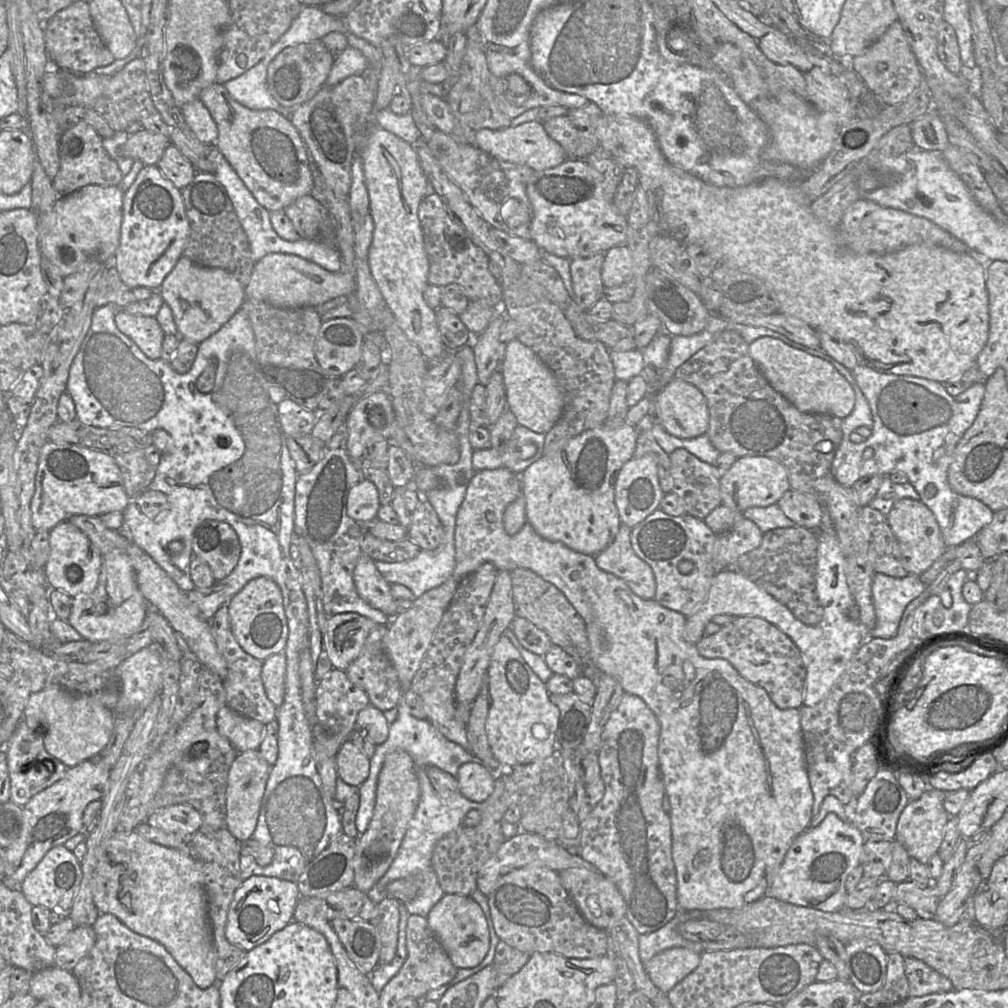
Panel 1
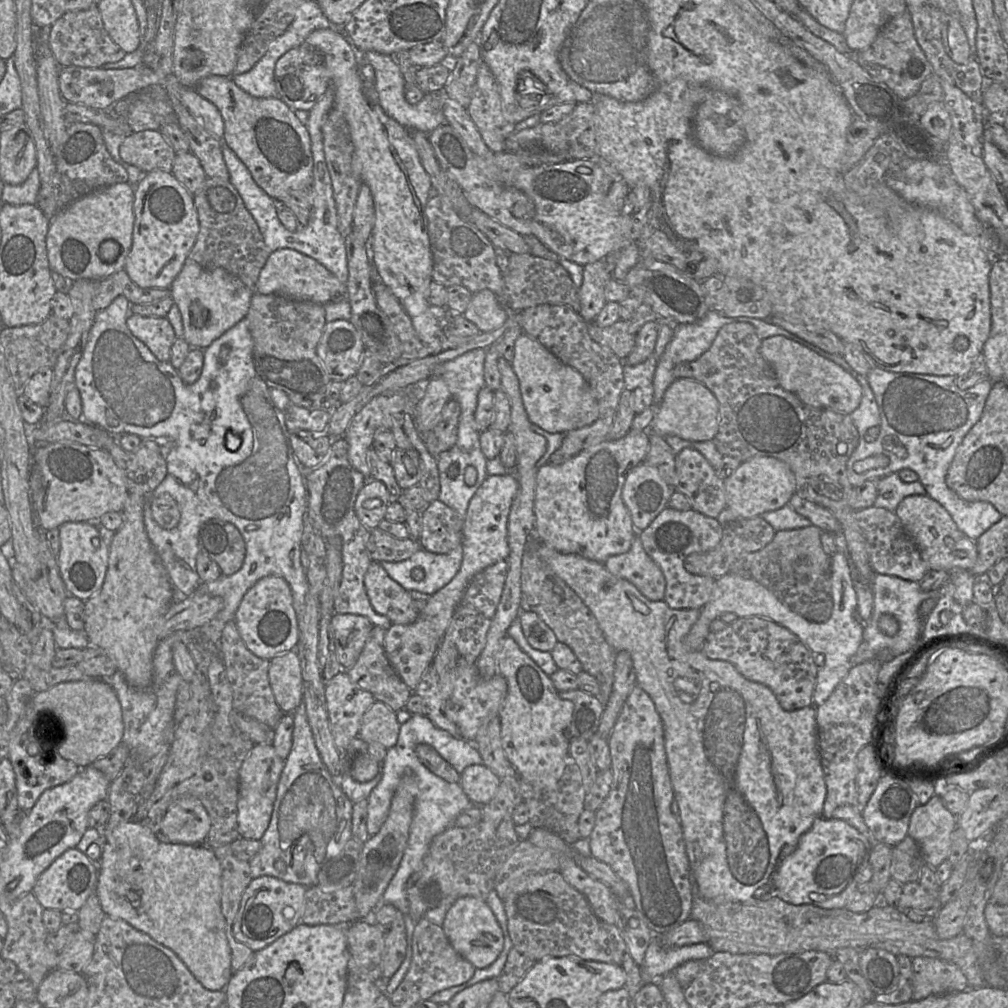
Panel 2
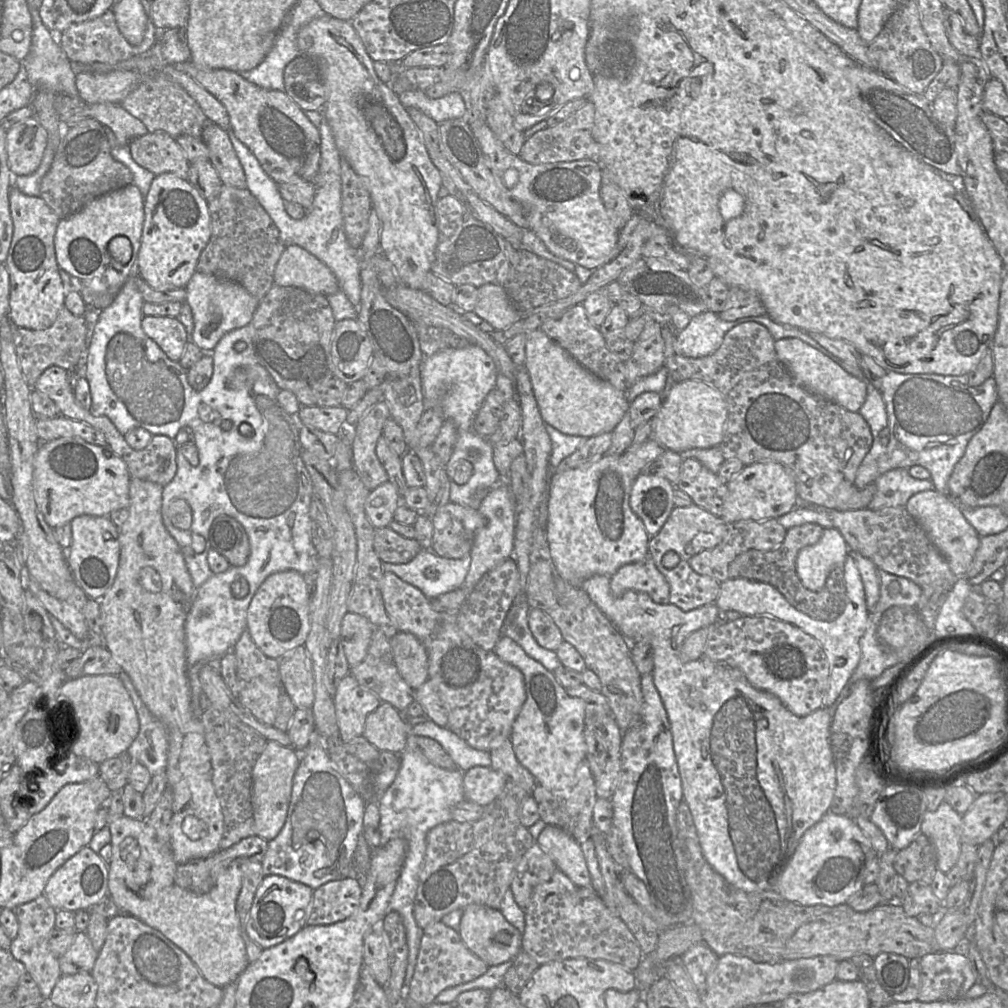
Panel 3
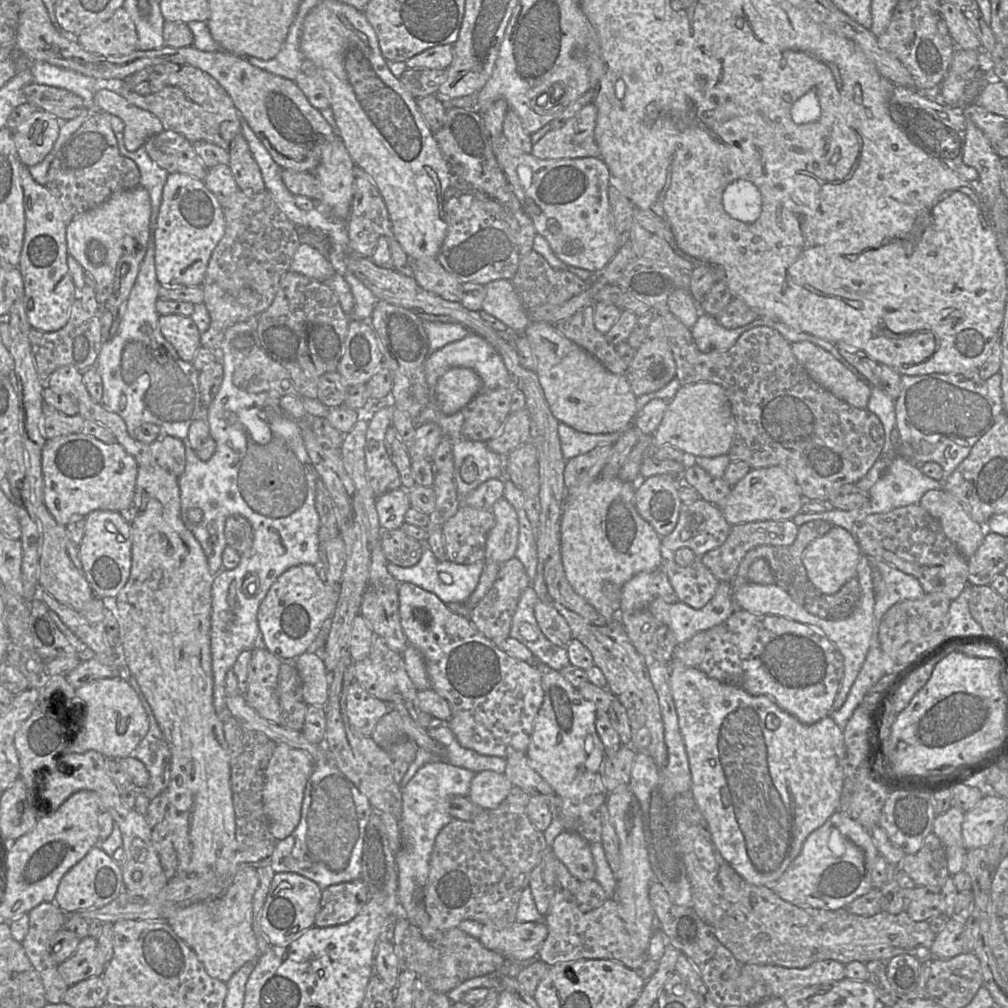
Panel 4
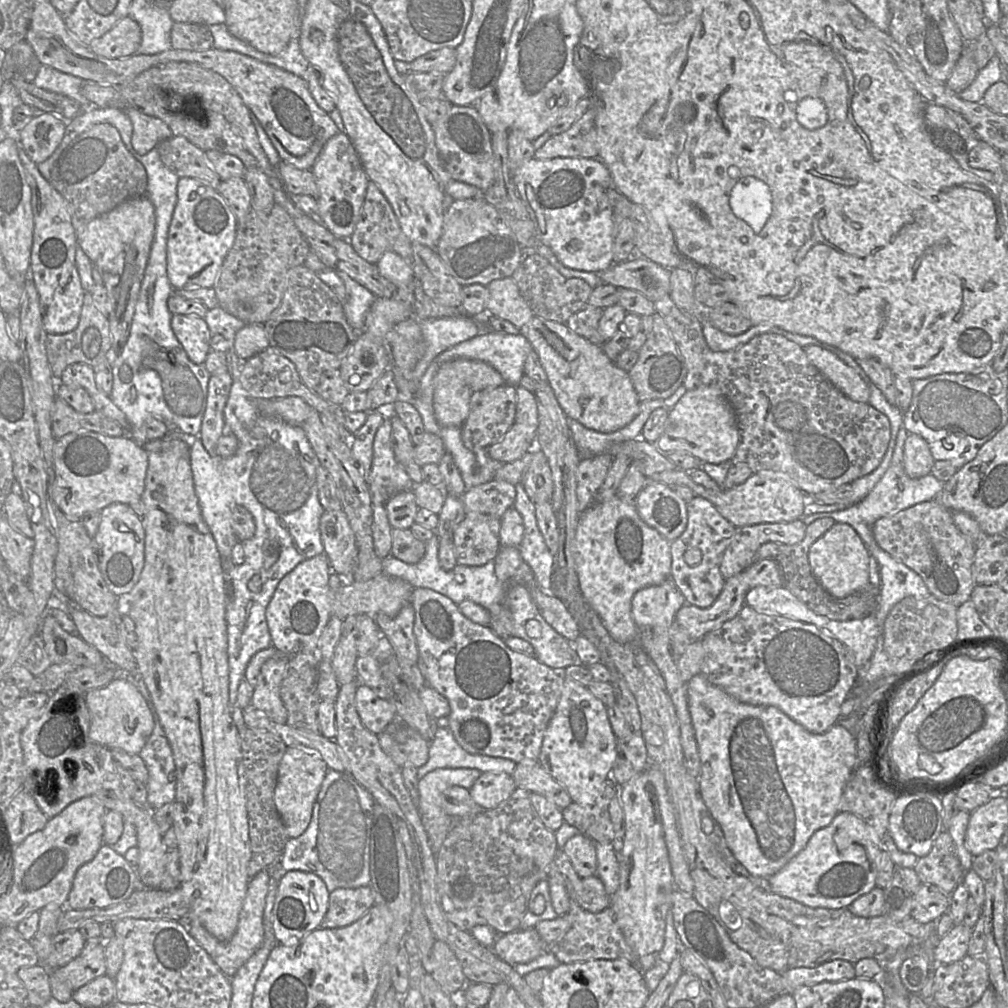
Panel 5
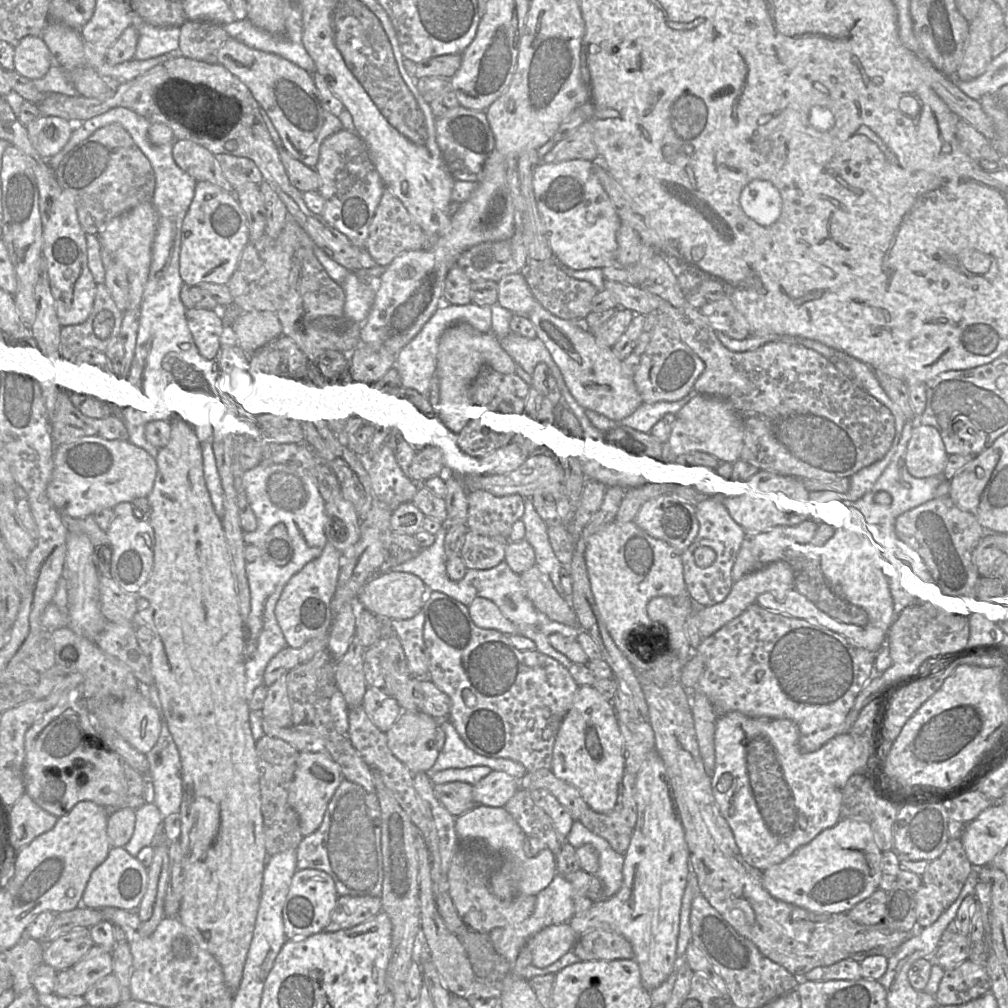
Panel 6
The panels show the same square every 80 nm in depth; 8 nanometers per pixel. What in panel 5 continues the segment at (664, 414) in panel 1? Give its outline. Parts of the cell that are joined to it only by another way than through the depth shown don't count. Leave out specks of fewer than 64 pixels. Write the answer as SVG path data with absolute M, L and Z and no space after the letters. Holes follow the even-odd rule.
M701 386L687 390L668 411L665 429L653 444L662 453L687 452L703 463L720 464L732 460L738 443L737 416L731 403L719 389Z

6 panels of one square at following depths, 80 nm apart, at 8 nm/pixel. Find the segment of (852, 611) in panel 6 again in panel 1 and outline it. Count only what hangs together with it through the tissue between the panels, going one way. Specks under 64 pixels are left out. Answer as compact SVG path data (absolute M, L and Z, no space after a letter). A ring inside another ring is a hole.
M805 527L776 528L763 533L759 547L733 561L728 570L736 572L786 606L802 623L815 626L823 617L823 608L815 592L815 568L818 540L816 531Z

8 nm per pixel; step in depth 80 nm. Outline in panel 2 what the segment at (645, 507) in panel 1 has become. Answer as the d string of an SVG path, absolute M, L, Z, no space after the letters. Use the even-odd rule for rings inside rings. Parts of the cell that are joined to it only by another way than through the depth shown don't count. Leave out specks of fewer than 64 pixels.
M642 462L629 471L623 485L622 499L636 531L647 528L668 507L673 492L655 467Z

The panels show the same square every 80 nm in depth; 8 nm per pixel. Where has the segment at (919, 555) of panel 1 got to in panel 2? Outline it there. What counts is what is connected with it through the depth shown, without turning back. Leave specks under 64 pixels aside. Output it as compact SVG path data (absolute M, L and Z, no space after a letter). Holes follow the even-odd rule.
M928 495L904 498L895 510L904 529L916 544L929 570L971 570L977 560L976 540L960 531L948 511Z

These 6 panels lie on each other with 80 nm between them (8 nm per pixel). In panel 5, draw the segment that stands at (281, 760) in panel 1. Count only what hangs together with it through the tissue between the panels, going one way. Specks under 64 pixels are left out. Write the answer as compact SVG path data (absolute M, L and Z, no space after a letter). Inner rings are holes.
M330 769L319 789L317 798L313 805L313 813L311 822L307 828L307 830L299 837L291 838L282 852L279 864L280 867L285 871L304 871L314 873L319 876L326 884L328 890L330 892L334 891L338 888L359 888L359 887L367 887L370 884L370 858L369 858L369 827L370 827L370 819L372 816L372 812L374 810L374 805L371 803L376 803L375 800L371 799L367 793L367 790L361 786L349 773L347 772L339 772Z

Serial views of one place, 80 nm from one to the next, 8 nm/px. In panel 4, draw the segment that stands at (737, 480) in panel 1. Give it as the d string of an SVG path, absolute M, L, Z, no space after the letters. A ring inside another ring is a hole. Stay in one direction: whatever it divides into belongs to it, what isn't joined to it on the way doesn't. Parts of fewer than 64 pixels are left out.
M781 467L751 469L731 487L724 505L719 508L731 526L758 521L792 520L801 512L804 498L793 478Z

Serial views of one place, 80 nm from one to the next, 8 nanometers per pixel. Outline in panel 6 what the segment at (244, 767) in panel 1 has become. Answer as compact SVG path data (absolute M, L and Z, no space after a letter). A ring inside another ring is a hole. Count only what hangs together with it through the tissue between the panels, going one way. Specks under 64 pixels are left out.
M304 751L300 753L294 779L289 788L288 801L299 815L304 837L321 826L329 802L344 779L340 765L329 755Z

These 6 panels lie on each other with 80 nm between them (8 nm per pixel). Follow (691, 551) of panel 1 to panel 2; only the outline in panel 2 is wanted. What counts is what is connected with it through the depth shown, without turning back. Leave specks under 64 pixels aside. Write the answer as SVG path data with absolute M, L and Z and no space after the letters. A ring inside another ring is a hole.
M665 508L642 531L637 531L644 551L661 570L666 586L663 601L672 609L701 609L713 597L715 580L711 577L694 575L686 571L684 562L687 556L708 552L721 541L724 526L717 519L707 517L689 509L679 511Z

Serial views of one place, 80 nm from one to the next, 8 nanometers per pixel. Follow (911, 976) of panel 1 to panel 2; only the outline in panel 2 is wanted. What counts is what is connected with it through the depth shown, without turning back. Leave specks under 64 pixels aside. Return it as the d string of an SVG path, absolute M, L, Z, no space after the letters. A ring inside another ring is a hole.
M930 957L912 959L913 1000L962 992L969 989L961 969L950 962Z

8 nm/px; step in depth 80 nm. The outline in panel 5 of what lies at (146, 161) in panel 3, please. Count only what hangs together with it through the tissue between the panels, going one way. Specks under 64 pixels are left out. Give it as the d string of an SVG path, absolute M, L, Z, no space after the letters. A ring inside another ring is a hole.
M171 136L160 142L156 149L162 163L179 178L192 178L216 190L221 179L212 169L205 151L181 136Z

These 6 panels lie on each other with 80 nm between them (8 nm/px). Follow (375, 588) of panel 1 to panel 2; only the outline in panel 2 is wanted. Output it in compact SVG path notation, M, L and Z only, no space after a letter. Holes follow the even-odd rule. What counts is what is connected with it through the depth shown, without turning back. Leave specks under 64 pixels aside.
M372 560L364 575L364 586L373 609L389 618L392 624L410 624L418 616L418 604L408 590L391 579Z

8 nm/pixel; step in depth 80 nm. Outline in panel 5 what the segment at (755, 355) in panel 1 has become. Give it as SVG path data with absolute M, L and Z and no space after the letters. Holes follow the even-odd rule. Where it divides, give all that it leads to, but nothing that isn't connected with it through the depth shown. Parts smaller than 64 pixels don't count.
M816 345L802 348L808 360L844 395L855 402L868 403L869 386L855 369L849 367L834 353Z

